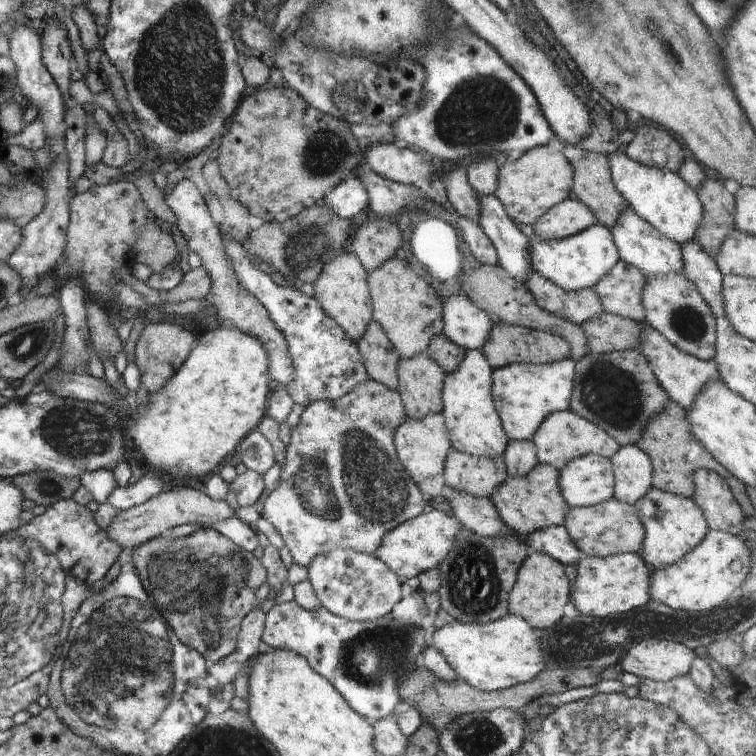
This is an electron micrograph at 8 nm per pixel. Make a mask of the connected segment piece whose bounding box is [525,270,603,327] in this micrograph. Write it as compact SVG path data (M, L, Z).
M534 270L529 275L525 287L541 310L568 320L578 327L592 321L603 312L601 299L594 289L561 290Z

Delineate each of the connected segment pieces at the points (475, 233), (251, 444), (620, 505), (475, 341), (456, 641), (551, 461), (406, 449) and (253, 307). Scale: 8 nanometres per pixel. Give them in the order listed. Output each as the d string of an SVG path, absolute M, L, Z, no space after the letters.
M460 217L457 228L462 230L462 238L466 241L464 248L474 255L480 265L499 265L499 259L492 242L479 228L476 221Z
M257 429L239 443L235 454L248 470L262 476L276 463L270 442Z
M611 499L594 507L570 507L563 525L576 547L586 556L608 557L623 553L640 554L645 529L636 508L626 502Z
M466 296L448 298L443 311L443 334L466 352L482 351L490 339L493 323Z
M507 615L487 624L465 624L453 620L451 624L436 629L432 640L458 675L459 681L483 692L528 683L547 668L544 650L534 634L534 628L519 615Z
M570 410L550 414L534 434L532 442L537 449L538 463L552 466L558 471L565 470L571 461L588 454L611 460L621 448L604 430Z
M432 414L421 420L407 419L398 426L393 442L399 462L418 486L424 500L428 502L430 499L440 497L445 486L445 461L453 449L445 428L443 414Z
M186 177L178 182L170 194L165 195L166 204L178 219L177 226L186 238L184 246L194 251L202 261L203 268L211 279L207 302L218 310L218 319L241 332L253 335L265 347L269 357L269 378L273 385L288 385L294 377L292 358L282 332L275 327L266 308L252 295L243 290L237 282L233 267L225 254L219 226L213 222L207 205L198 188Z

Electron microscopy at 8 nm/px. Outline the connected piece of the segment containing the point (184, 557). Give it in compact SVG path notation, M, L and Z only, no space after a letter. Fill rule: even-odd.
M198 528L184 538L156 538L146 542L134 550L133 563L148 597L168 629L175 633L181 644L196 650L208 665L223 660L236 649L240 624L249 613L260 607L256 591L267 580L267 571L260 559L212 528Z

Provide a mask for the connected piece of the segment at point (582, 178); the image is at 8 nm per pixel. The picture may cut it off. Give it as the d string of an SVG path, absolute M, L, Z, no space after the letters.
M584 151L584 157L572 164L574 179L571 191L591 211L598 224L612 230L628 204L616 191L608 156Z

